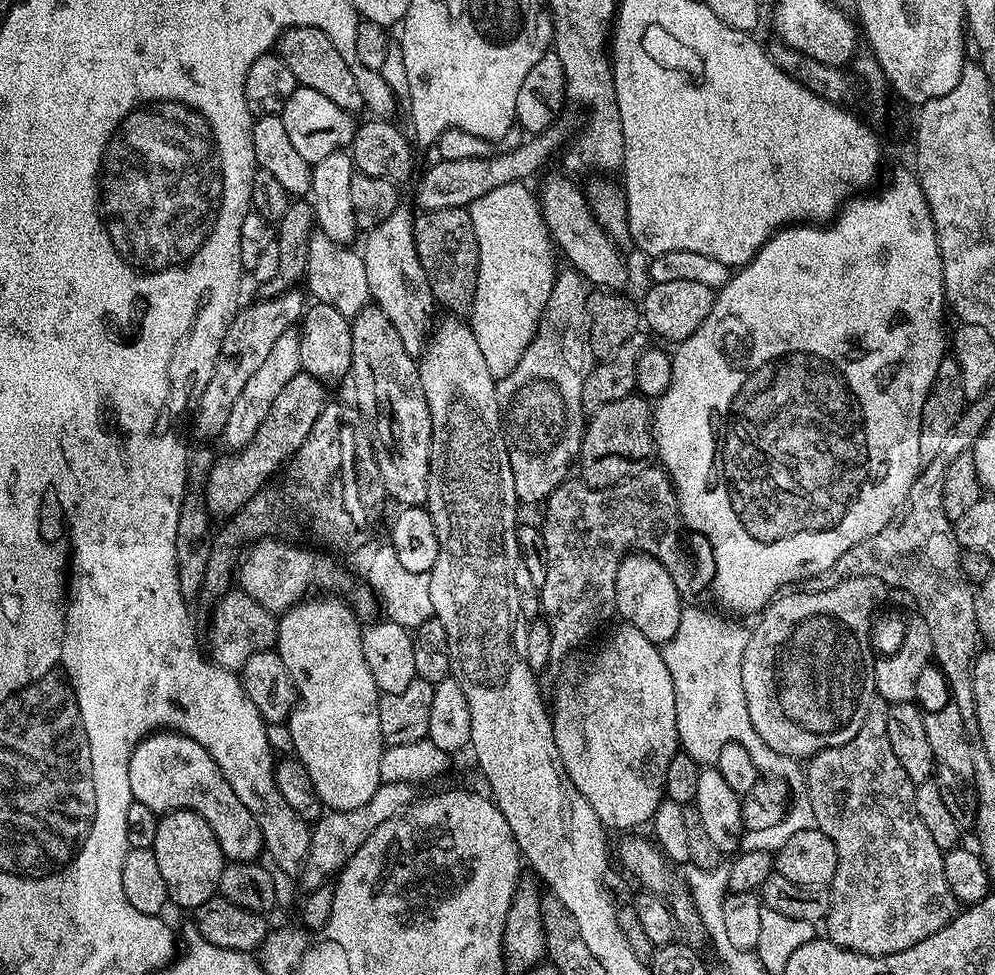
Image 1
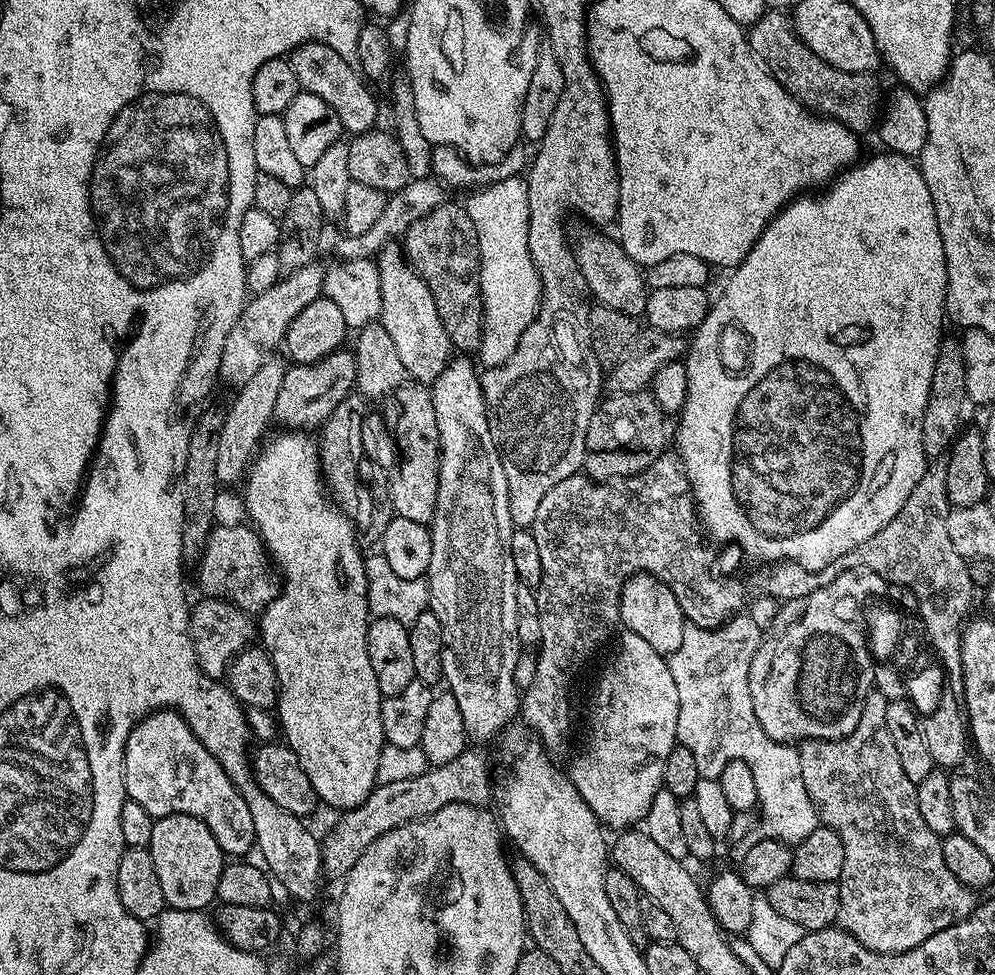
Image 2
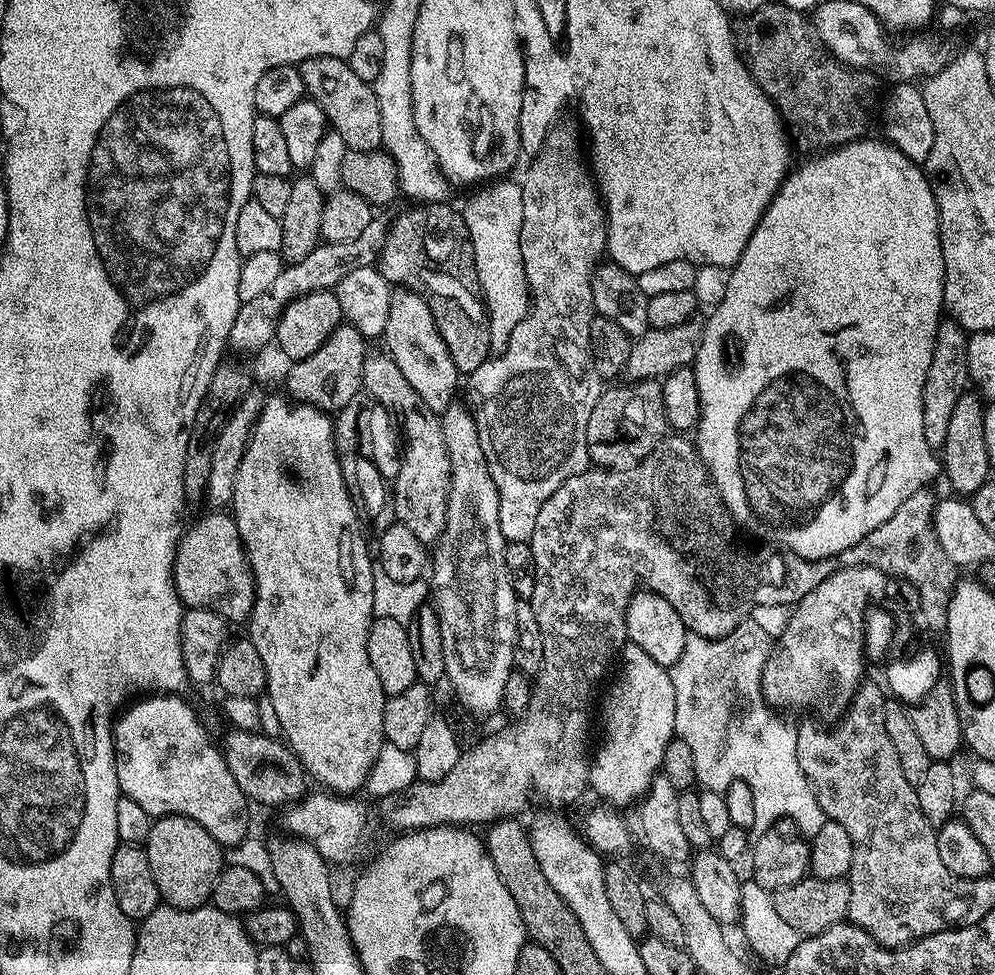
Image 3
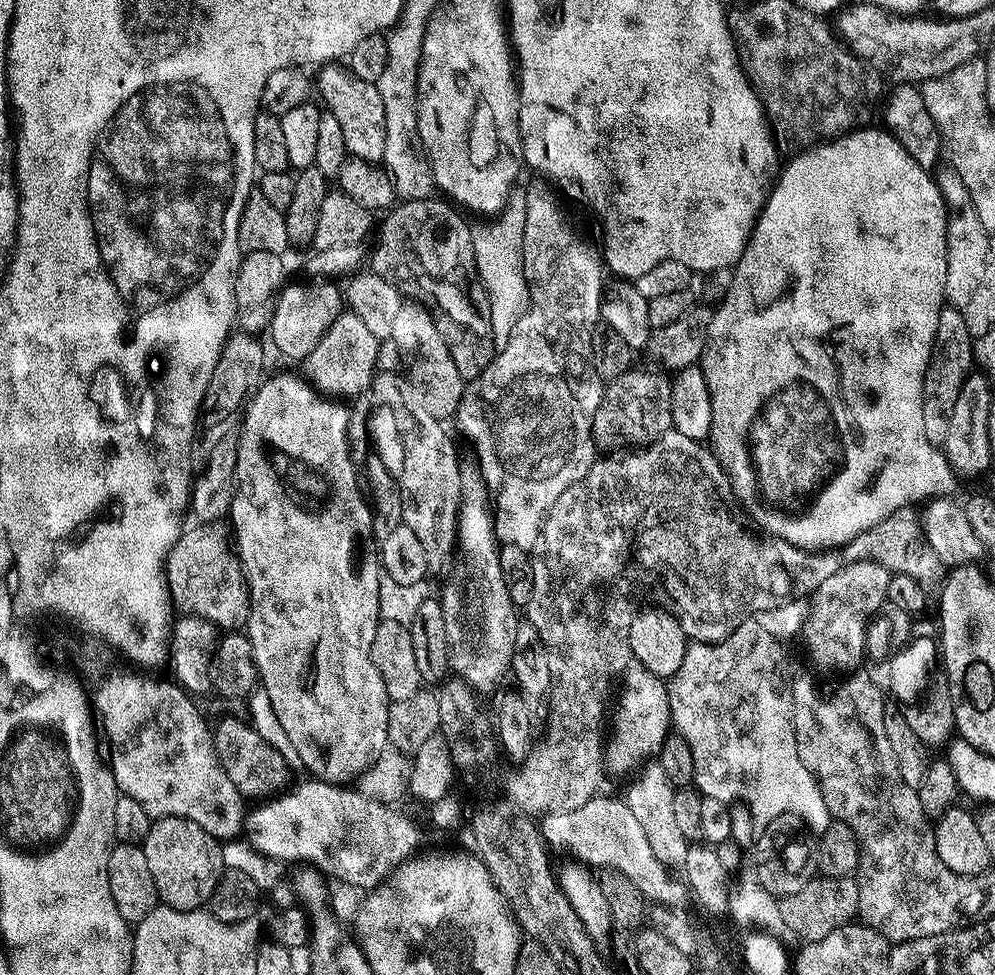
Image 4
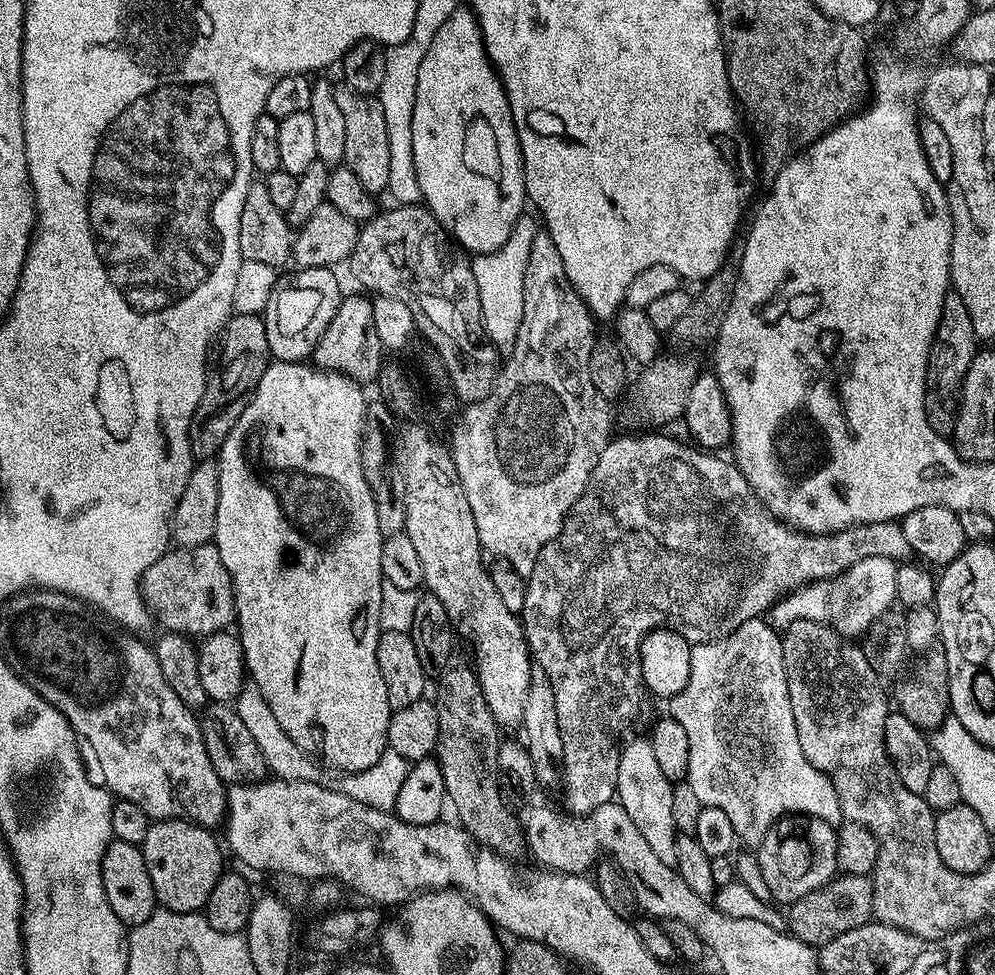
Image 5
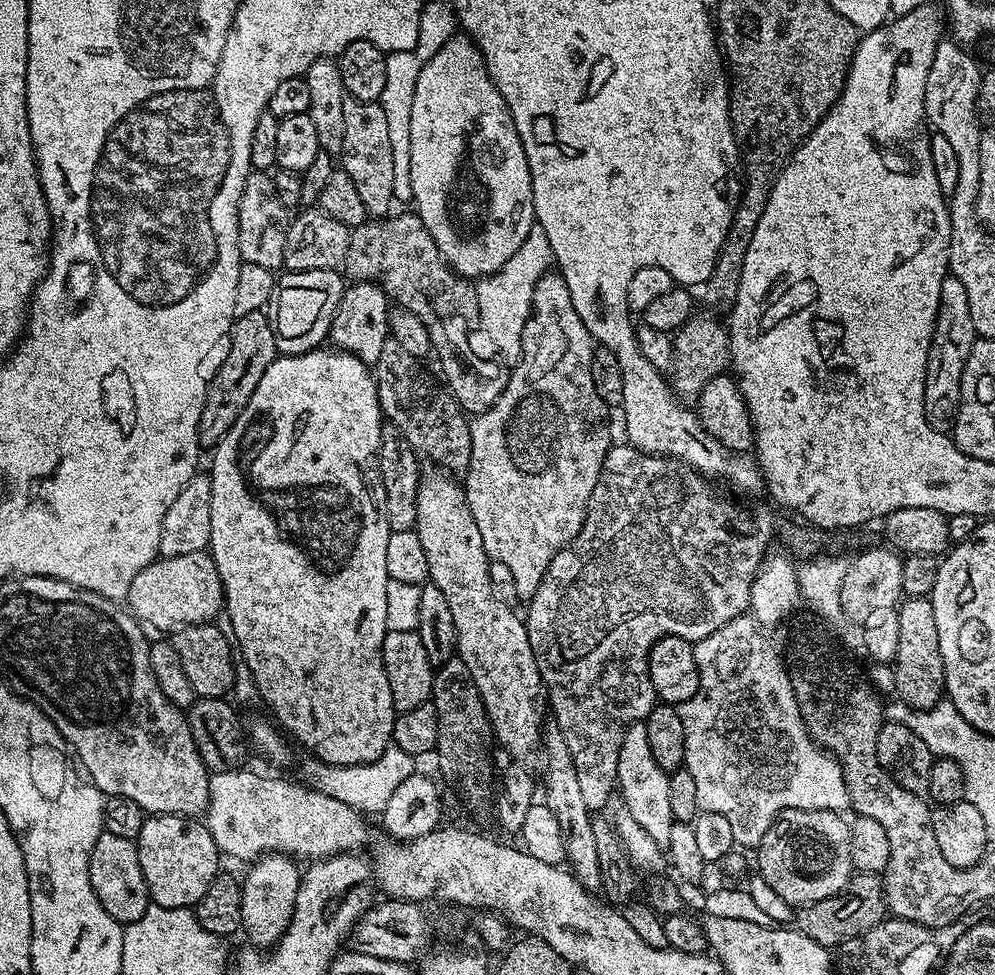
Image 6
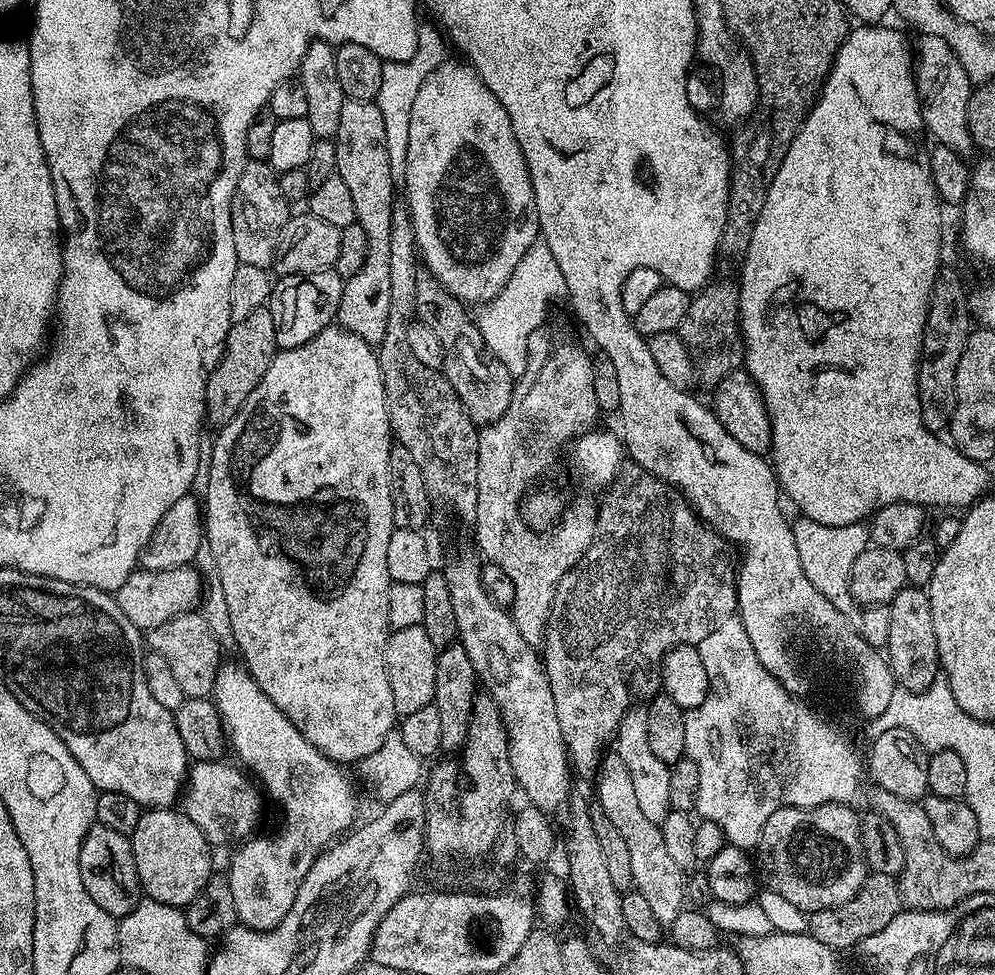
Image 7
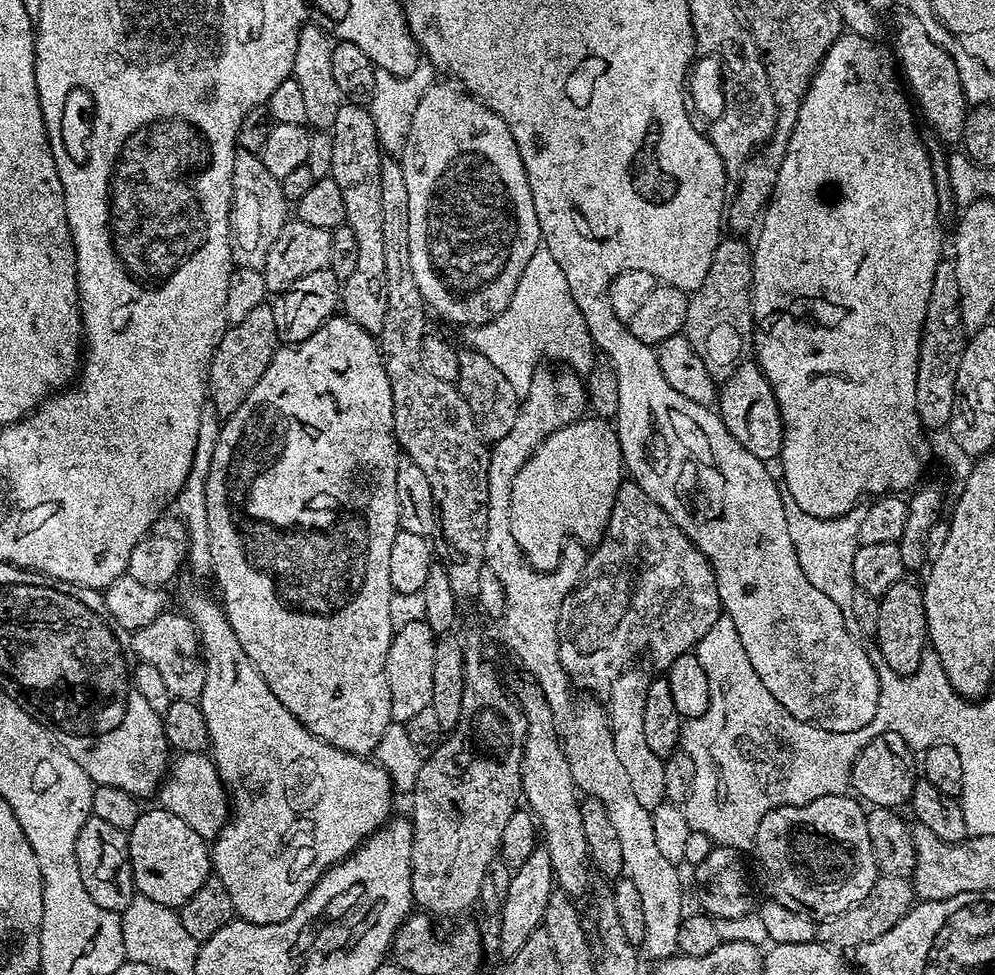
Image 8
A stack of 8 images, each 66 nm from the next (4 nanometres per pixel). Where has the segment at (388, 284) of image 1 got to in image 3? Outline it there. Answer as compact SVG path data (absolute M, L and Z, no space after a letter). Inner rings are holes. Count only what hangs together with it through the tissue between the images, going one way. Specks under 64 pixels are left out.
M404 288L393 291L390 318L387 319L382 340L383 343L386 342L387 353L405 375L406 382L418 391L418 396L426 402L426 406L442 414L453 403L452 394L456 390L460 373L434 322L433 312L421 293L409 292Z

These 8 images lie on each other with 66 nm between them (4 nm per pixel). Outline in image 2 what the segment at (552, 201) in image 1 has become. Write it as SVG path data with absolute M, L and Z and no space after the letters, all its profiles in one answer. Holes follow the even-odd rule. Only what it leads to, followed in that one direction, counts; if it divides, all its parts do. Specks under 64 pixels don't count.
M588 230L574 240L574 251L578 270L586 278L586 286L591 299L597 304L605 304L610 310L618 310L633 318L643 317L650 291L644 283L641 265L633 262L621 246L619 239L603 236L603 231Z

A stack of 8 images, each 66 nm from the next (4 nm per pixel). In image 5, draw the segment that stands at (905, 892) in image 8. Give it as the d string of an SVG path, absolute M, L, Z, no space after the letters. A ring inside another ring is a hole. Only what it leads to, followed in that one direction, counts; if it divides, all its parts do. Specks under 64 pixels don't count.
M837 875L826 886L802 894L786 908L787 931L803 944L813 946L830 942L830 938L838 938L838 934L846 934L846 930L854 930L872 919L872 881L868 876Z

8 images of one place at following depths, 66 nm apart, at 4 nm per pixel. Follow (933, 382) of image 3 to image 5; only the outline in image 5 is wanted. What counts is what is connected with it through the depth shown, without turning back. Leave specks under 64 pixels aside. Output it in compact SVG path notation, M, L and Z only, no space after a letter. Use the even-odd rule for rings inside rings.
M948 291L944 295L942 314L938 318L938 326L932 339L924 383L926 418L930 426L934 426L936 433L945 438L951 437L956 425L962 382L966 378L966 370L970 370L970 362L974 362L976 357L978 351L976 343L978 337L974 330L974 322L970 322L970 310L966 310L966 302L962 302L962 298L956 292Z

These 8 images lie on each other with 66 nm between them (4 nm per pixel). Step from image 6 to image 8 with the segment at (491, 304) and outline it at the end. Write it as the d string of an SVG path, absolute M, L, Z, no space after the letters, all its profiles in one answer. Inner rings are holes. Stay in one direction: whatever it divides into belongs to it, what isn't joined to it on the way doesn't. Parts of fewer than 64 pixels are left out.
M543 246L536 248L530 262L526 262L526 270L522 270L522 278L518 278L510 306L490 323L473 327L471 332L471 347L498 366L498 371L521 398L528 395L534 374L544 359L565 360L568 363L565 365L576 370L587 369L594 359L594 345L590 330L586 330L586 318L582 318L582 310L578 310L570 294L562 266L558 266L554 254Z

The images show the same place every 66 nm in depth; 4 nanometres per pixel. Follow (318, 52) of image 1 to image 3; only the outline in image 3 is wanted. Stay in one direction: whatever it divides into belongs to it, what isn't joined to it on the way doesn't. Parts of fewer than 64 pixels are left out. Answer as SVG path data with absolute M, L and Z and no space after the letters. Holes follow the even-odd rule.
M311 56L298 65L302 74L305 93L328 115L331 131L342 134L349 150L363 148L376 150L381 147L382 110L380 99L372 85L368 84L354 70L350 70L347 59L339 56Z

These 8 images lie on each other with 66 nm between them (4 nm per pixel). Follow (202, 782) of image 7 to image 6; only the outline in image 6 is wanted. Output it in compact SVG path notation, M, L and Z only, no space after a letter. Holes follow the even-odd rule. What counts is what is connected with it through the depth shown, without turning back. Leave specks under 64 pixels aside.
M229 767L227 772L212 772L208 777L208 810L203 823L208 825L216 847L225 857L255 862L261 856L279 854L299 858L304 862L324 860L328 856L352 854L368 840L368 824L361 813L355 812L338 798L315 792L303 783L291 784L276 776L259 776L256 772L240 772L239 767Z

